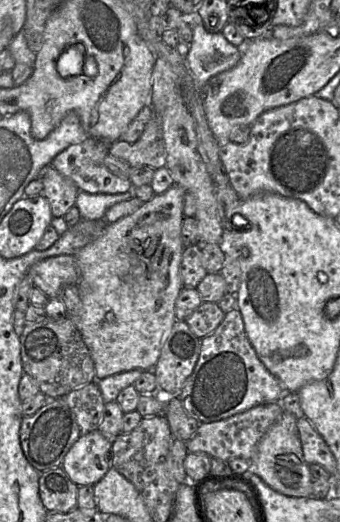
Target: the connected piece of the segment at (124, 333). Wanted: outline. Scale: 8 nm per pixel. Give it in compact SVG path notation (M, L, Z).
M173 184L166 192L154 195L132 214L107 224L97 239L75 254L79 269L81 309L69 317L89 349L96 380L133 369L153 371L160 357L164 342L176 322L175 304L184 287L180 266L184 250L181 227L185 195L183 188Z

